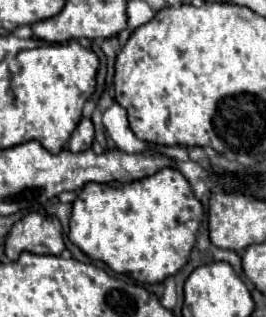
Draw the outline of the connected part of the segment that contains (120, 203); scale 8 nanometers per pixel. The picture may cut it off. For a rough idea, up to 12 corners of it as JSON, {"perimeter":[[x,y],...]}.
{"perimeter":[[183,173],[87,183],[69,239],[115,273],[161,283],[201,215]]}

